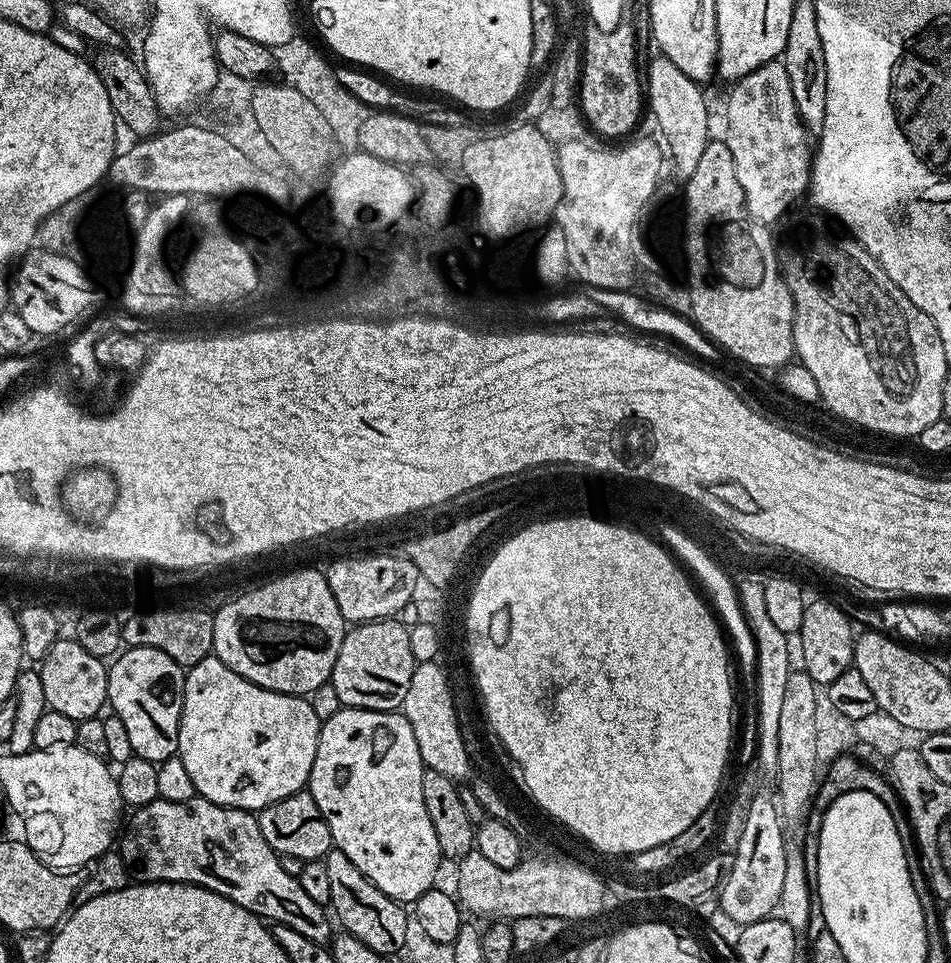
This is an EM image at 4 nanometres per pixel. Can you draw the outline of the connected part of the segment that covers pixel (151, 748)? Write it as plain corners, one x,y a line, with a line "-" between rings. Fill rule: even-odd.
125,647
107,665
108,669
108,704
111,711
122,718
122,726
126,726
130,737
130,746
135,755
153,762
159,762
177,755
178,734
182,730
182,706
184,705
185,669
181,668
170,654
162,654
162,650
153,648

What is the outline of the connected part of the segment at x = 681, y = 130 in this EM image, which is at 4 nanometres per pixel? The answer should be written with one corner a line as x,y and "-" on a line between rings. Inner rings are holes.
657,55
655,59
649,62
648,72
646,68
646,104
650,112
652,108
652,116
658,122
671,163
673,160
680,179
687,180
694,174
712,134
708,104
700,89
703,87
697,81
682,74
682,70
678,70
678,66
674,66
674,62
670,62
665,56

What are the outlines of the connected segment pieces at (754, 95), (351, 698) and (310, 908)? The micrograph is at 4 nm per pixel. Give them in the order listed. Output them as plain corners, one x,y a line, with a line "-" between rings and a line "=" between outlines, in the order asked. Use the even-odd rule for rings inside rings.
779,59
771,60
766,66
758,66
758,70
735,81
731,88
732,93
728,96
728,129
722,133
722,139
730,146
730,154
734,154
734,170
744,191
748,213
760,224
772,226
803,192
805,195
809,191
814,148
808,145
809,132
798,114
798,106
794,104
786,66
=
399,619
369,620
366,624
349,627
344,633
344,641
338,650
330,683
338,690
341,705
349,708
365,708
375,712
394,712
403,709
406,690
410,690
410,678
417,661
410,650
410,634
=
197,794
188,803
155,800
144,808
131,813
132,821
124,832
124,841
118,844
118,850
124,855
129,869
136,872
141,881
162,884
196,884
211,892
230,898
238,906
250,910
265,922
285,924
290,930
310,938
310,942
327,945
334,935
333,921
324,917
325,909
312,901
302,890
299,879
286,874
280,863
280,853
274,851
270,842
262,838
256,816
246,808
227,808
224,804
215,804

